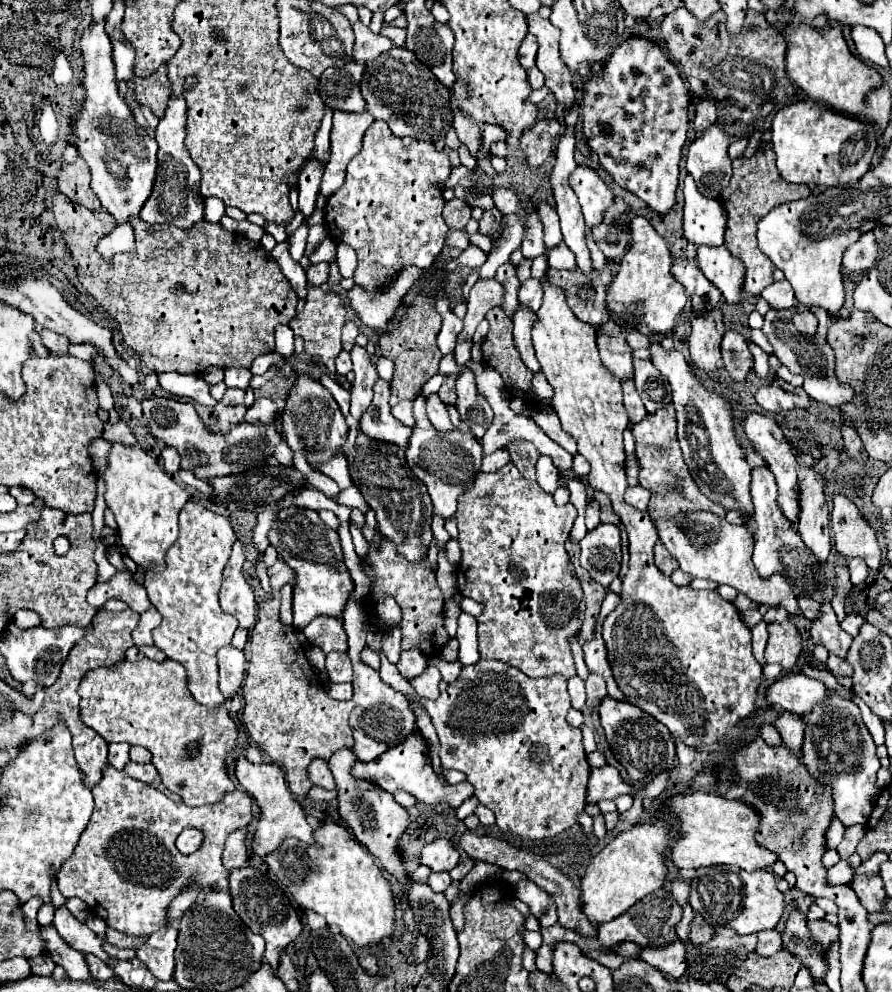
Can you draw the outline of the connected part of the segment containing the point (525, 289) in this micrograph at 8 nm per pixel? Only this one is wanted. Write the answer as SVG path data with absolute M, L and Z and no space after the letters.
M529 279L521 285L519 301L525 307L529 307L531 311L537 311L541 307L541 299L543 299L543 289L541 289L541 283L537 279Z

